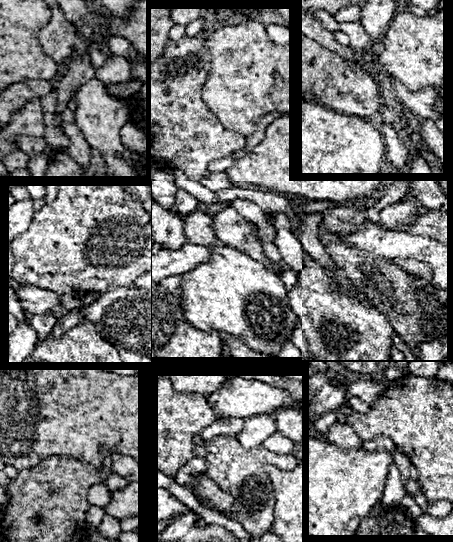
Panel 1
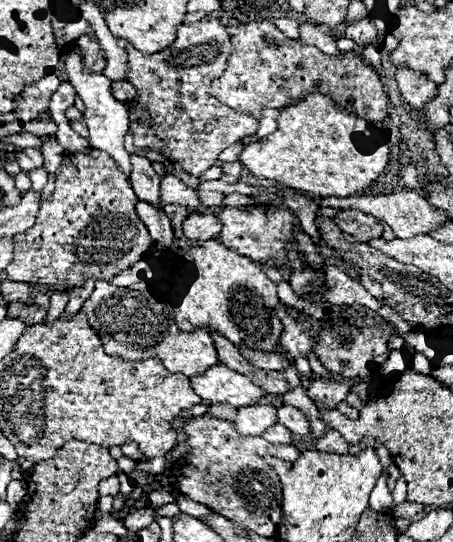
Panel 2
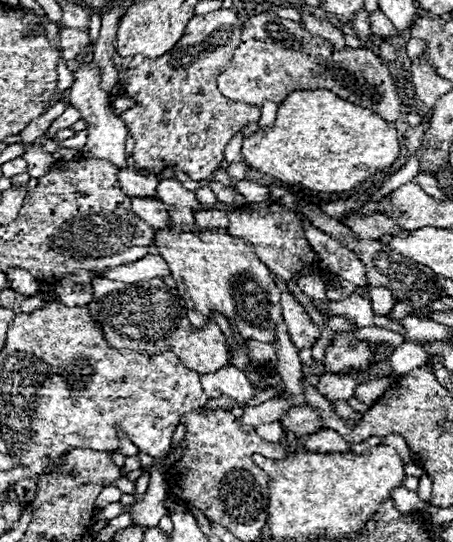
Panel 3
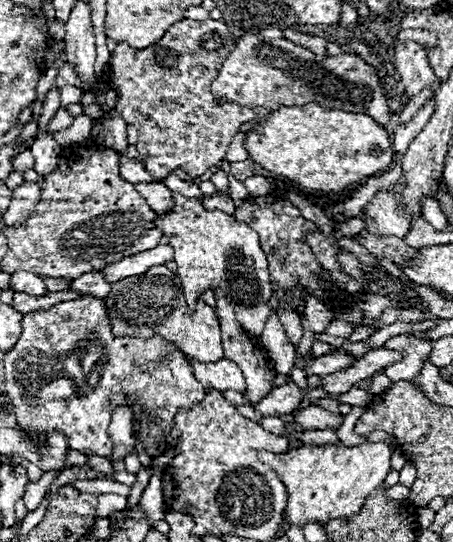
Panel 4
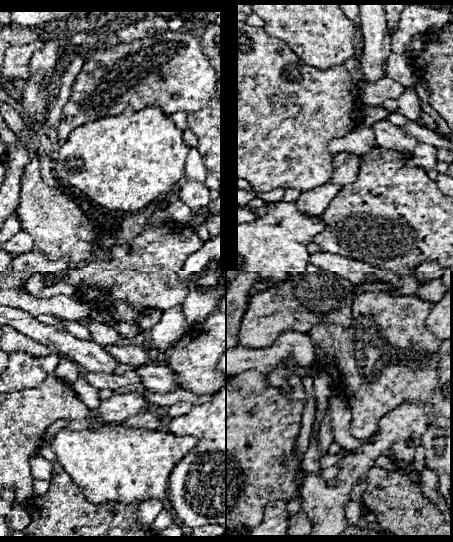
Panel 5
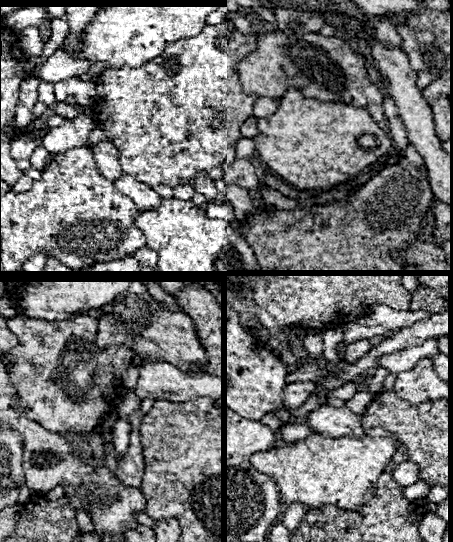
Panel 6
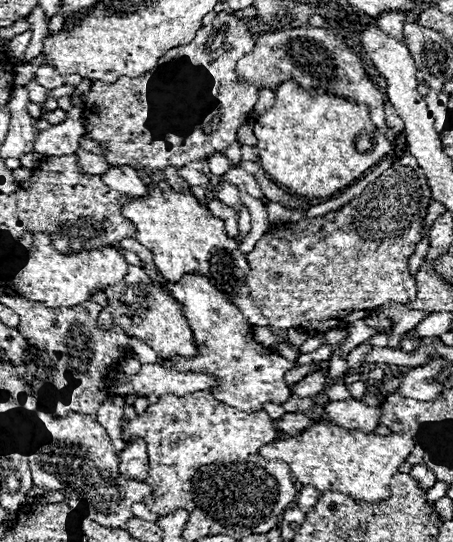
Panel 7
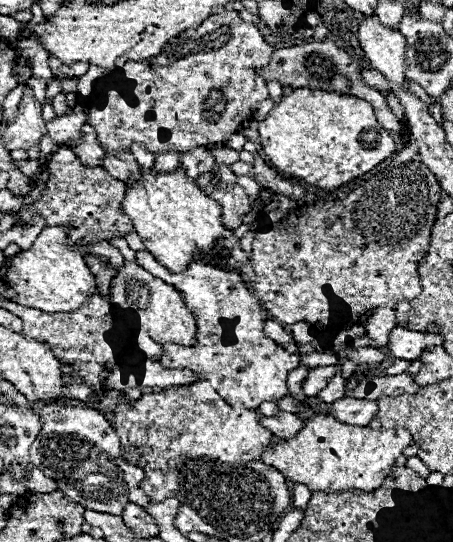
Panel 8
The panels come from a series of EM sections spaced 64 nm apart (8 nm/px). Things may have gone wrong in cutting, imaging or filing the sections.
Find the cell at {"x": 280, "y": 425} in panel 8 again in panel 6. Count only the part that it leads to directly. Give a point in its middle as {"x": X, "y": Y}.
{"x": 291, "y": 432}

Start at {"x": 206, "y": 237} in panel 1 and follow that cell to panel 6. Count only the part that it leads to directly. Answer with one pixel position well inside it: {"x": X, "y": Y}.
{"x": 217, "y": 211}

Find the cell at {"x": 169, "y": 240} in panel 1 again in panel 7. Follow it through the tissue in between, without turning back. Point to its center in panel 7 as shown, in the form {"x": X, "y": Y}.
{"x": 119, "y": 179}

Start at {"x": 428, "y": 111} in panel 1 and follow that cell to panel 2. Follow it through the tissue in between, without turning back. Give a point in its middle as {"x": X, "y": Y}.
{"x": 418, "y": 91}

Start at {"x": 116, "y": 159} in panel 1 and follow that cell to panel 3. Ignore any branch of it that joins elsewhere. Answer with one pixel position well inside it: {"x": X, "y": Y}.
{"x": 107, "y": 139}

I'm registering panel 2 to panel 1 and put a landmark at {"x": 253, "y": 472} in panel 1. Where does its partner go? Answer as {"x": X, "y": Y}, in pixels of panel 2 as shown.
{"x": 255, "y": 464}

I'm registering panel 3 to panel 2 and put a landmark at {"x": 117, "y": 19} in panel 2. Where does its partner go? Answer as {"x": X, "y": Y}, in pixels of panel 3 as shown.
{"x": 128, "y": 34}

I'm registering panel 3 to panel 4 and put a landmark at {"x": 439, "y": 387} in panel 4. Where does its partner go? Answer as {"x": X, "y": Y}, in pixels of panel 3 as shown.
{"x": 449, "y": 378}

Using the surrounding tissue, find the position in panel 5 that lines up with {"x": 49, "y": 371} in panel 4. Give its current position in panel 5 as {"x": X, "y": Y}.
{"x": 401, "y": 361}

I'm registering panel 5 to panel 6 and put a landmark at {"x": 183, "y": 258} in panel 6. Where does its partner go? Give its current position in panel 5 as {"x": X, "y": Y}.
{"x": 279, "y": 253}

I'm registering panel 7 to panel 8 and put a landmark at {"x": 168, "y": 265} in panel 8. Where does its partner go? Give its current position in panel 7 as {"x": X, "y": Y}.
{"x": 163, "y": 268}

